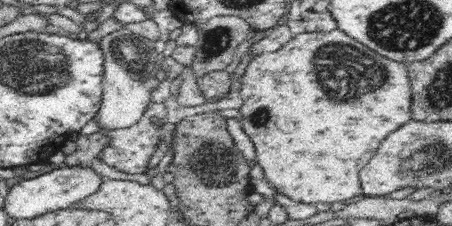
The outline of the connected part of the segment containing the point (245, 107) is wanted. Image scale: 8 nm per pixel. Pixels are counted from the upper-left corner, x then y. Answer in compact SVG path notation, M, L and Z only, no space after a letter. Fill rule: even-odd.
M338 28L301 33L276 51L256 54L239 82L242 100L239 123L254 141L256 161L278 195L284 195L298 205L348 203L350 199L362 196L360 171L374 157L386 135L400 129L400 125L412 117L407 64L366 49ZM330 73L340 73L350 89L338 89L338 81L330 81Z

